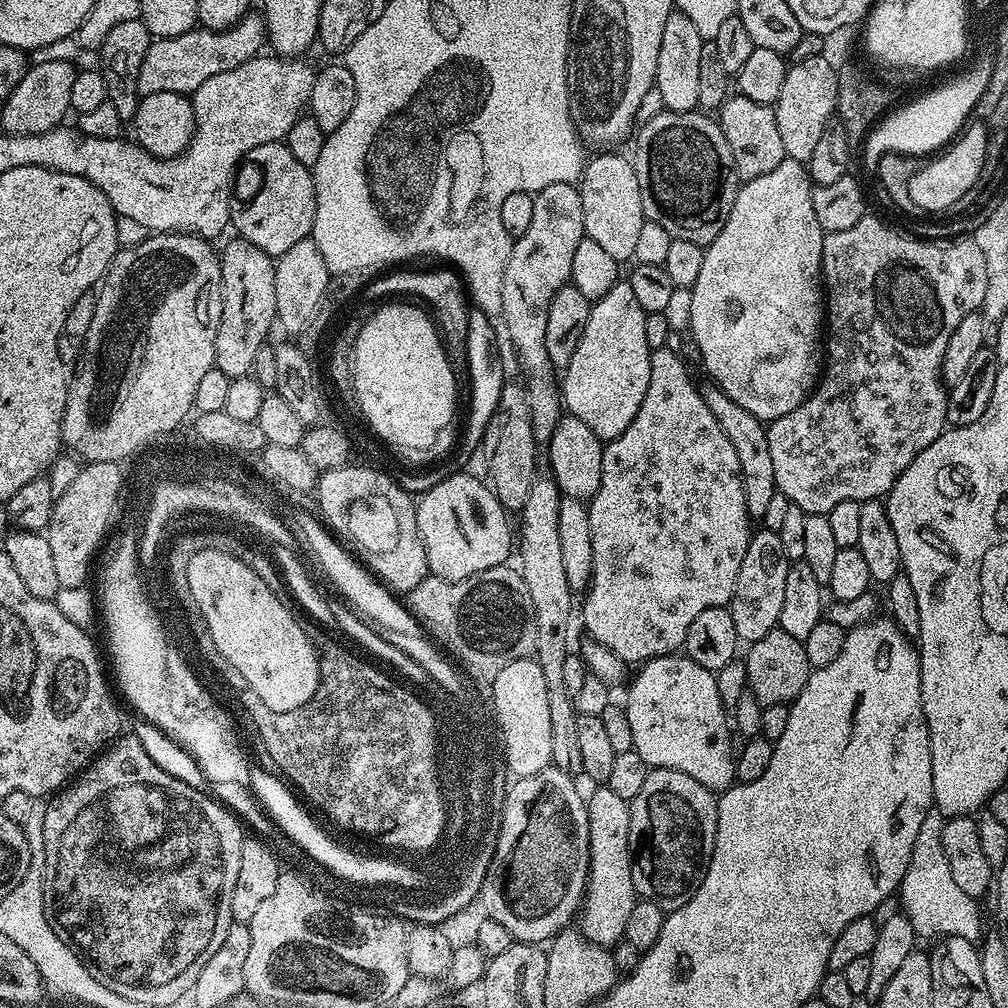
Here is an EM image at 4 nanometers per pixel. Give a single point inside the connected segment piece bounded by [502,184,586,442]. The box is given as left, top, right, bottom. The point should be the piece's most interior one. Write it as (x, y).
(541, 261)

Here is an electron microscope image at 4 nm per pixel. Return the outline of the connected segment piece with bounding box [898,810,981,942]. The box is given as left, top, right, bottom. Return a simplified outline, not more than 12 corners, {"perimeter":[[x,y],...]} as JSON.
{"perimeter":[[926,814],[898,901],[917,937],[976,942],[980,904],[954,883],[945,817]]}

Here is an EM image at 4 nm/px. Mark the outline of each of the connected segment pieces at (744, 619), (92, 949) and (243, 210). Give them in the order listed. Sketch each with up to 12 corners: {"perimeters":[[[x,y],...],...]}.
{"perimeters":[[[780,533],[749,535],[730,605],[737,641],[779,625],[786,599]],[[133,734],[46,810],[46,918],[102,986],[187,997],[242,847]],[[287,143],[254,146],[231,227],[273,258],[309,239],[312,170]]]}

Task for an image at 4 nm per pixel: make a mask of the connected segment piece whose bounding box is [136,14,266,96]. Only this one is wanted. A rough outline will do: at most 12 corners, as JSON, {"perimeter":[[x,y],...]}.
{"perimeter":[[264,18],[153,39],[141,96],[188,96],[261,55]]}

